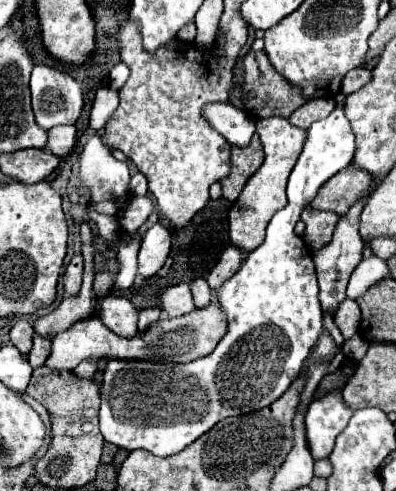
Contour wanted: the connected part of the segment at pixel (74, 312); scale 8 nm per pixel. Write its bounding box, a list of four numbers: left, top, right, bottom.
[34,221,96,337]

